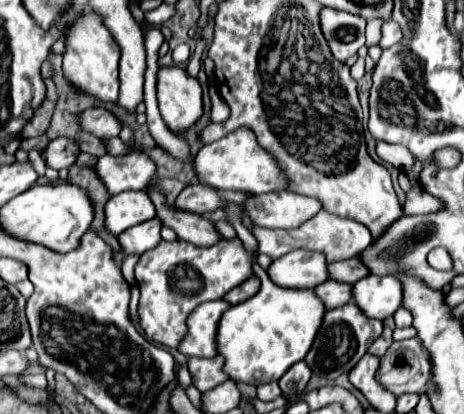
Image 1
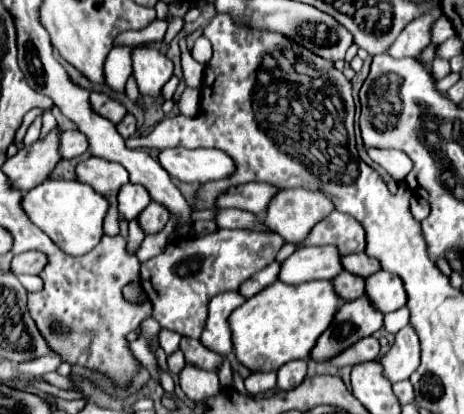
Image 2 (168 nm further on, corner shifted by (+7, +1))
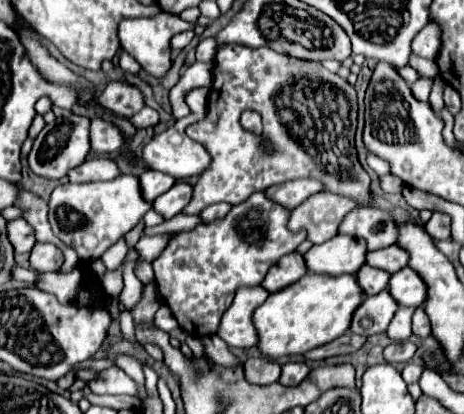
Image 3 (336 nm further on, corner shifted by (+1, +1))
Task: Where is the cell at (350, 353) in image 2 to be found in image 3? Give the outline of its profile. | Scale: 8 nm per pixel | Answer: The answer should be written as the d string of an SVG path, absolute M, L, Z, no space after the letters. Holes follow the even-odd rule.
M348 331L346 335L326 343L326 345L322 345L318 349L312 349L310 353L304 353L304 359L326 359L326 357L334 357L334 355L356 353L364 345L364 341L366 341L366 337Z

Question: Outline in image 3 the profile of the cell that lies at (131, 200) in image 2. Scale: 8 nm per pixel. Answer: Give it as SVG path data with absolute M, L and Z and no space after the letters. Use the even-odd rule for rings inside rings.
M148 169L140 175L140 183L142 183L142 193L144 193L146 201L154 201L160 193L166 193L176 183L176 179L162 171Z

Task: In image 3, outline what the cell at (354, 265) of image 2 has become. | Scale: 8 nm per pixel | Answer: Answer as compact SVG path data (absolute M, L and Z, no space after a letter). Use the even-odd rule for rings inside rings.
M390 245L384 249L370 251L366 263L372 267L378 267L378 269L384 269L388 273L396 273L408 265L408 259L410 259L410 255L406 249L402 249L398 245Z

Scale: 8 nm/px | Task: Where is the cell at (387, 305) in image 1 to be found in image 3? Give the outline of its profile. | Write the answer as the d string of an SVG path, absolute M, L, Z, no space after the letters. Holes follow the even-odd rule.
M404 267L390 277L388 291L400 305L406 307L418 307L426 301L426 283L410 267Z

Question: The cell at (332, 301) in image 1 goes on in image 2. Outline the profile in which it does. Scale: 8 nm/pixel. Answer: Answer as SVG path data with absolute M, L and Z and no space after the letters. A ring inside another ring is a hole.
M342 271L338 277L334 277L332 285L336 295L344 301L352 301L364 295L364 277L356 277L348 271Z

